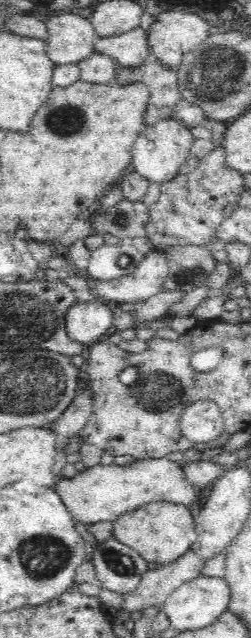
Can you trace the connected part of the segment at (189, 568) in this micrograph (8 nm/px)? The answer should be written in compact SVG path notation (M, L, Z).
M189 550L171 564L148 570L131 592L123 593L123 612L137 612L156 604L163 605L174 590L189 580L199 578L204 567L205 560Z

